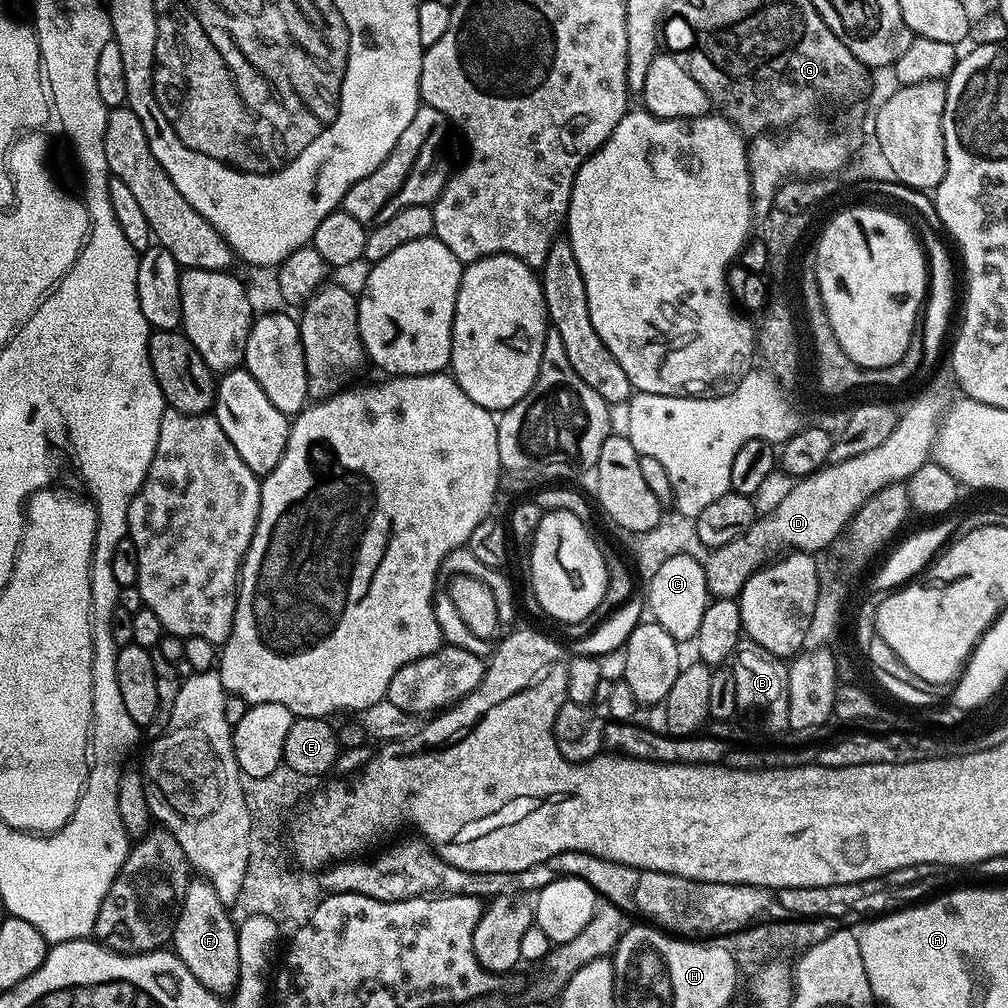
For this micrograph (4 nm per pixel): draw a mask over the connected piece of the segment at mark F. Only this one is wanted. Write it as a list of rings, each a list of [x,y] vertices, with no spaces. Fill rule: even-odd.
[[[192,878],[185,888],[170,937],[172,950],[190,974],[212,993],[223,997],[231,995],[240,980],[237,925],[228,912],[208,880]]]

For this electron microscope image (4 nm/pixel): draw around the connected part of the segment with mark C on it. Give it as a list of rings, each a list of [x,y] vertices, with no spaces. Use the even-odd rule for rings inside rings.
[[[683,552],[666,558],[658,570],[654,570],[647,577],[648,596],[646,595],[646,608],[652,616],[651,619],[666,634],[670,634],[678,642],[695,641],[698,626],[702,626],[702,614],[706,614],[710,603],[710,593],[703,563],[695,555]]]

